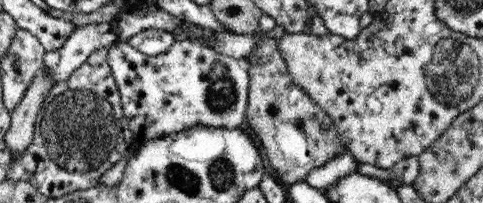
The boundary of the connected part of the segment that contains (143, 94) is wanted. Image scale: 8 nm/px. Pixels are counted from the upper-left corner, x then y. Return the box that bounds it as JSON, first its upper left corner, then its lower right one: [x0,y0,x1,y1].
[97,38,249,186]

